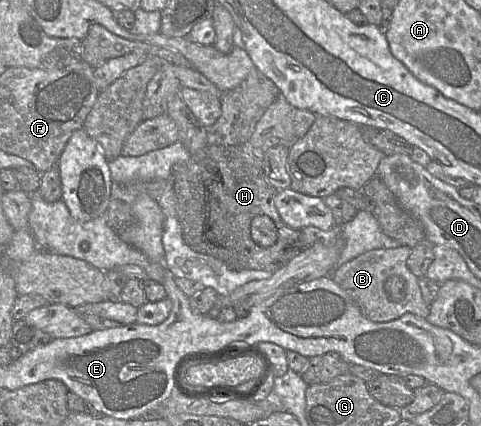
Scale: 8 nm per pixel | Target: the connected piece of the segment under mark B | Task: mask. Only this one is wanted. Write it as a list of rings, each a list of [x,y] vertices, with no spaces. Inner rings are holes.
[[[398,246],[390,249],[373,249],[367,251],[340,266],[332,275],[340,288],[359,306],[362,314],[374,322],[388,322],[411,313],[426,319],[430,306],[423,300],[419,278],[407,266],[411,247]],[[391,276],[399,276],[406,283],[406,296],[402,301],[388,298],[384,285]]]

